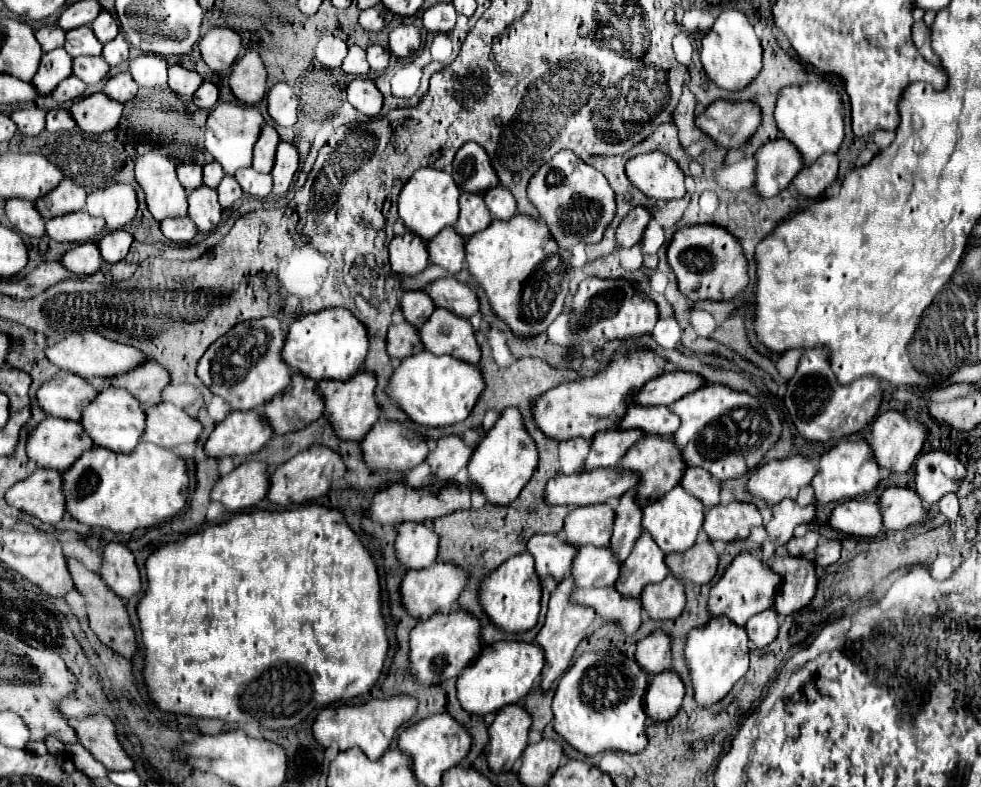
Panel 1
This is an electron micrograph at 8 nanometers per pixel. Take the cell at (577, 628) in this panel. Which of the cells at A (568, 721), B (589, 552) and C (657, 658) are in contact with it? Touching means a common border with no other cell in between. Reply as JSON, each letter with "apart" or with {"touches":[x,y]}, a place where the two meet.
{"A":{"touches":[567,670]},"B":{"touches":[572,581]},"C":"apart"}

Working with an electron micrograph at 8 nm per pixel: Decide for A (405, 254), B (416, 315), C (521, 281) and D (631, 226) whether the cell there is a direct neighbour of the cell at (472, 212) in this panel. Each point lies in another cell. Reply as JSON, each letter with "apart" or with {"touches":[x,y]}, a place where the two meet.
{"A":"apart","B":"apart","C":{"touches":[480,230]},"D":"apart"}

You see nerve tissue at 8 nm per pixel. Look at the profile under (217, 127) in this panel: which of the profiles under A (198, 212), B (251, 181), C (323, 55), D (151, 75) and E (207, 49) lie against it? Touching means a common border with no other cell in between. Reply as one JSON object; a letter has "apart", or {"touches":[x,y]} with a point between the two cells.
{"A":"apart","B":{"touches":[241,168]},"C":"apart","D":"apart","E":"apart"}

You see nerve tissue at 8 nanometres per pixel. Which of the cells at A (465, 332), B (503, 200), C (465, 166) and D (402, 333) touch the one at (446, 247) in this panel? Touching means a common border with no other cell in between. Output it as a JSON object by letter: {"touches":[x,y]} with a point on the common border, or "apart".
{"A":"apart","B":"apart","C":"apart","D":"apart"}

